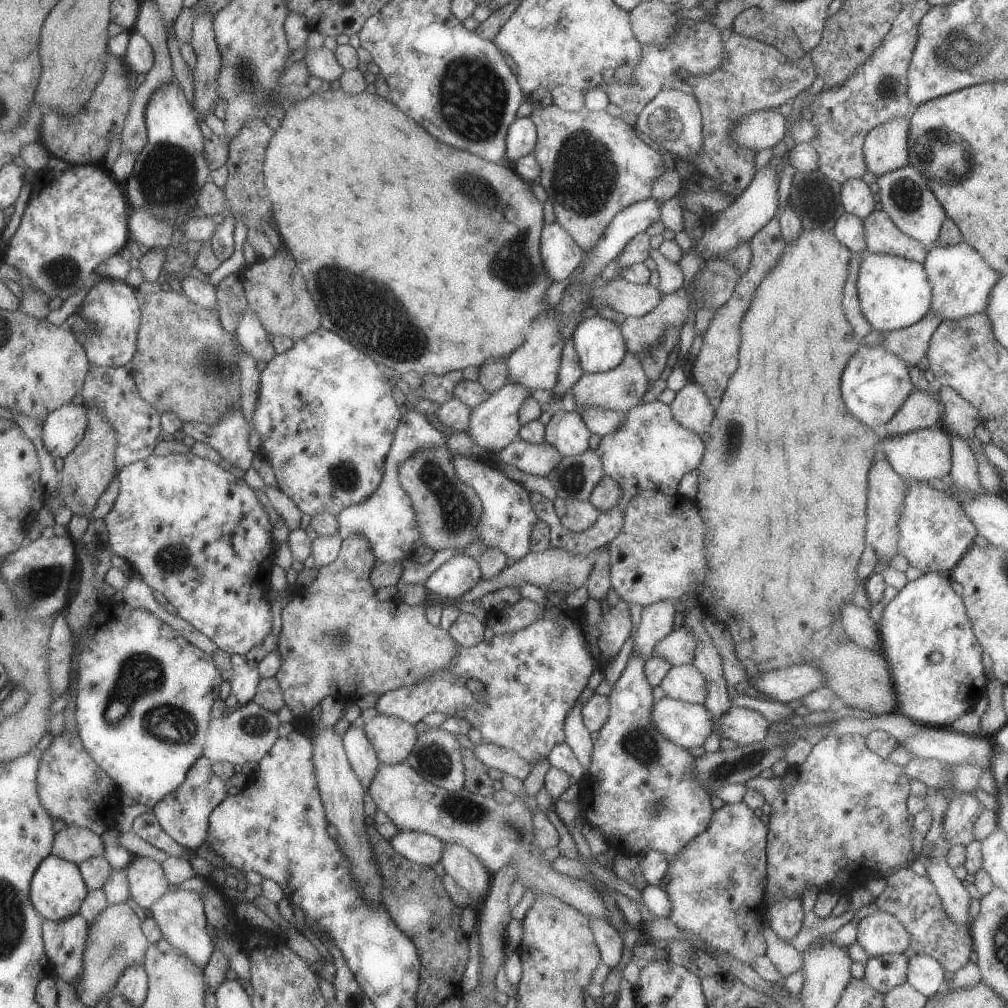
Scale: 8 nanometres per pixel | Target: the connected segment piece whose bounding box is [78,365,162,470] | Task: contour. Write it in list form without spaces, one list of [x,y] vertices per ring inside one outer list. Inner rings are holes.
[[[88,366],[78,395],[83,399],[82,405],[96,409],[113,430],[116,439],[113,463],[117,470],[133,462],[144,460],[153,453],[153,449],[162,435],[162,431],[159,429],[160,414],[139,397],[126,366]]]

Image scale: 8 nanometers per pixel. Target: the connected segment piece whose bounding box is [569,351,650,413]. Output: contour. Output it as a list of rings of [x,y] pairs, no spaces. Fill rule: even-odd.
[[[627,351],[616,368],[605,373],[583,373],[569,392],[573,393],[573,401],[577,407],[575,411],[596,407],[625,413],[642,403],[642,396],[649,386],[649,380],[640,368],[636,354]]]

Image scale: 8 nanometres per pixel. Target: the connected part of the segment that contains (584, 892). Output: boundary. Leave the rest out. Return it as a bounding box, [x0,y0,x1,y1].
[365,763,608,920]

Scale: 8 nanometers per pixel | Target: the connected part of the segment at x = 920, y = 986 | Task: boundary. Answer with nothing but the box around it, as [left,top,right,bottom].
[906,955,943,999]

